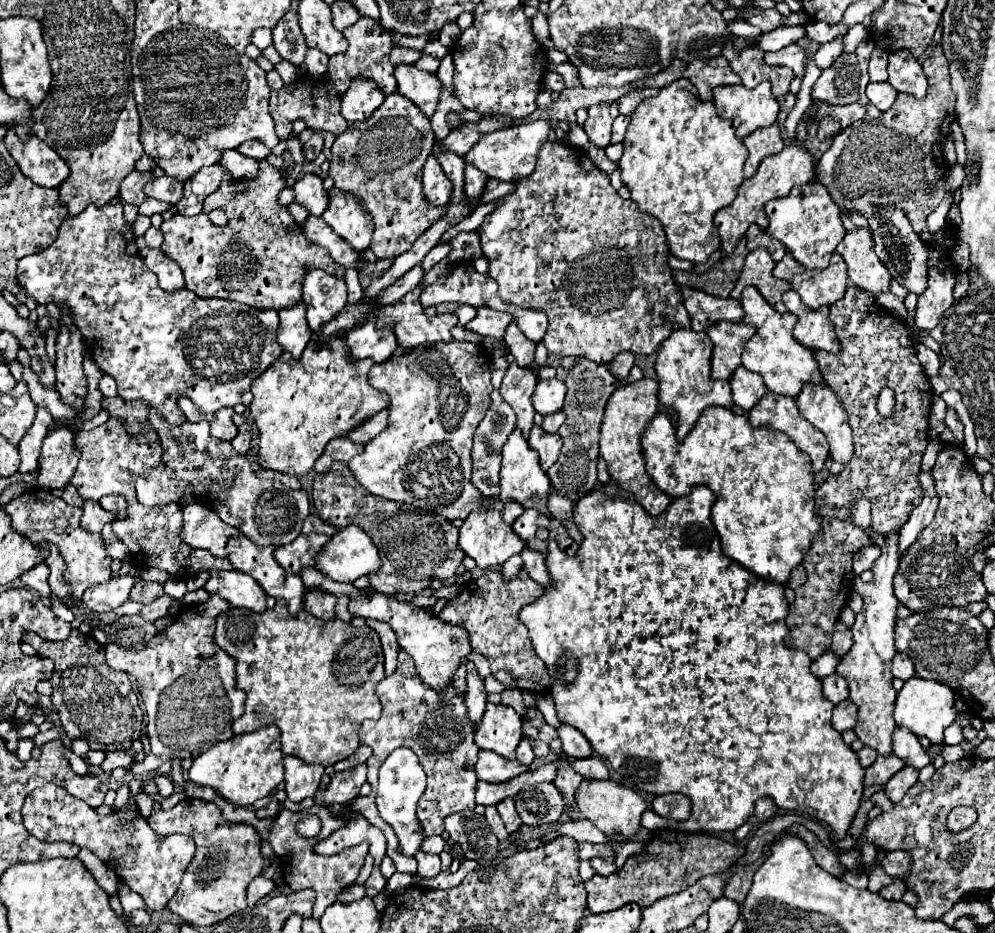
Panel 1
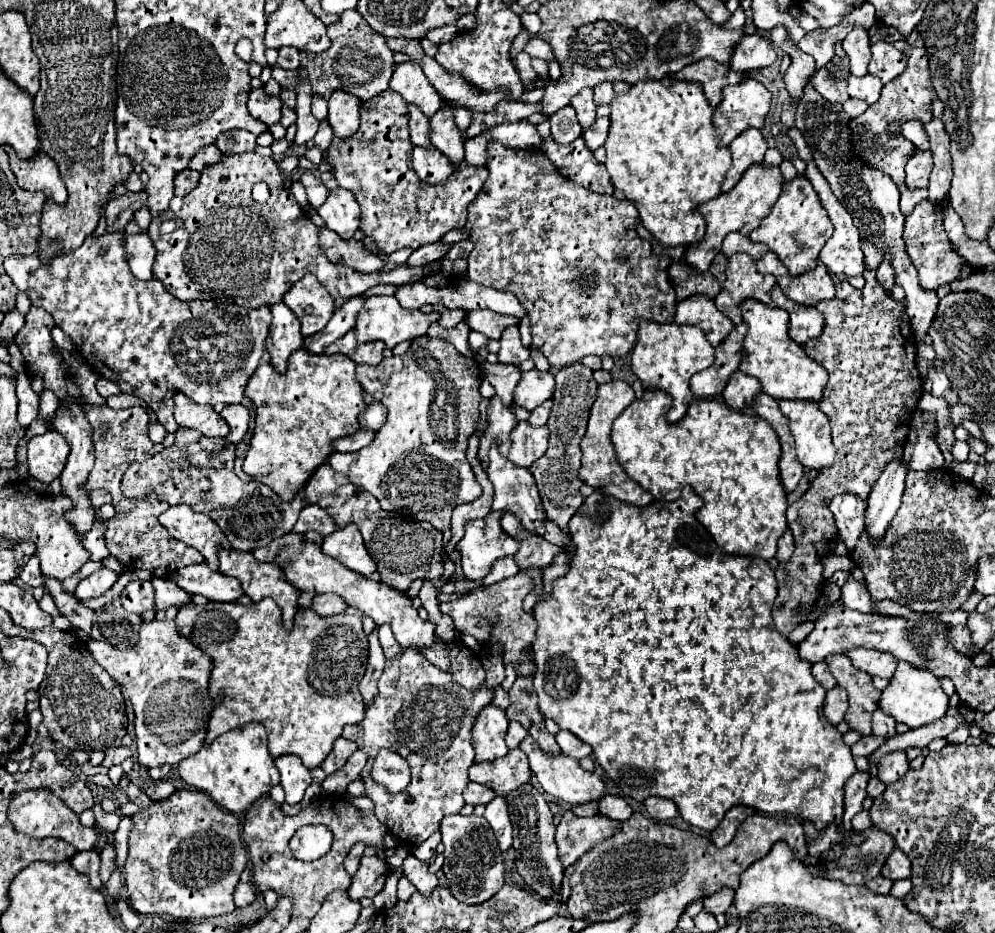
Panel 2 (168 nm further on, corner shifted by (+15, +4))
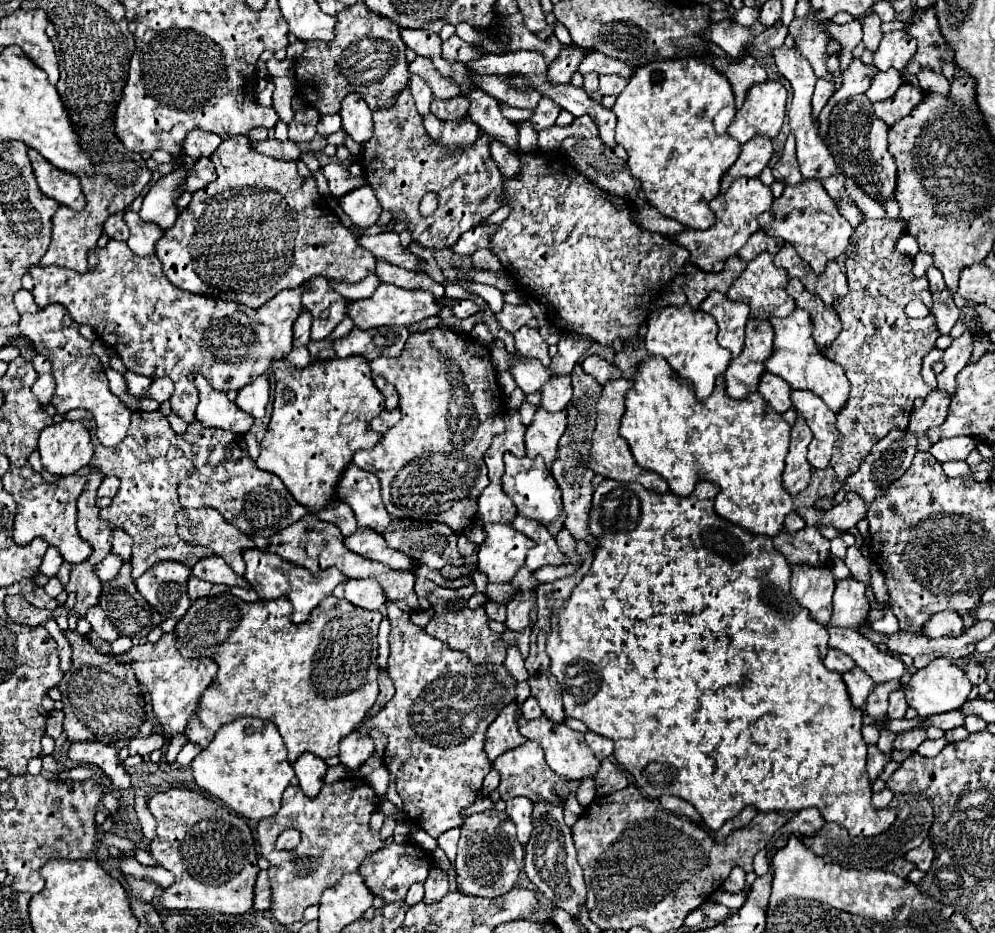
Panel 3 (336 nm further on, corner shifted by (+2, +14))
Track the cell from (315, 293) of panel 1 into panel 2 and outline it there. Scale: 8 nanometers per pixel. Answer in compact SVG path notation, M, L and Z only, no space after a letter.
M305 275L305 279L297 281L283 297L283 303L297 315L301 321L301 335L311 337L319 333L333 317L333 297L325 291L321 283L317 283L315 275Z

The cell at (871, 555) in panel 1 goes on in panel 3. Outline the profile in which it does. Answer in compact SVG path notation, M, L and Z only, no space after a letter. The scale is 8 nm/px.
M894 429L884 439L880 439L878 445L874 445L870 455L864 457L860 469L844 481L844 487L834 495L833 506L844 501L848 491L854 491L856 495L862 497L862 501L866 505L870 505L874 501L874 497L880 497L882 493L886 493L886 489L890 489L890 485L906 471L906 467L910 467L914 455L916 455L916 439L912 439L912 435L908 435L908 431Z

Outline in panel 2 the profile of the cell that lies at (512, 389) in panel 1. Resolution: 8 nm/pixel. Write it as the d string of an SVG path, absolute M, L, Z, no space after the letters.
M496 395L490 399L487 415L489 415L489 427L485 429L483 437L479 439L479 453L477 453L477 459L481 461L483 469L487 469L487 463L489 463L487 451L493 443L497 443L499 453L503 457L507 457L507 453L509 453L509 433L517 425L517 419L515 419L511 407L505 407Z

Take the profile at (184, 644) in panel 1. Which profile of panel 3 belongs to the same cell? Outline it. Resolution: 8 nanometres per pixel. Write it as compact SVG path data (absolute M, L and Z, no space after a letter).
M164 633L156 643L146 643L146 645L136 645L128 649L122 657L132 659L132 669L140 685L144 685L150 691L154 715L162 725L164 737L170 741L172 737L186 733L186 725L190 717L194 715L198 701L202 693L208 689L210 681L216 677L218 665L210 657L182 657L178 653L178 639L176 633Z

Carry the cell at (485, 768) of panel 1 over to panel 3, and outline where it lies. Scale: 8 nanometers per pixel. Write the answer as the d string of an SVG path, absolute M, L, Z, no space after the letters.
M526 741L524 745L520 745L518 749L510 749L506 753L502 753L496 761L492 761L492 769L500 773L500 785L498 785L498 791L500 791L500 797L504 801L512 799L512 797L518 797L518 795L524 795L532 801L536 799L546 799L550 803L564 803L564 799L568 797L570 789L568 789L568 781L558 777L544 761L544 753L542 753L542 747L534 741Z

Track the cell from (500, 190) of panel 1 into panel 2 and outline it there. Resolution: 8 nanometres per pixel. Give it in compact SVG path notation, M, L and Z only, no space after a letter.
M387 89L361 103L361 127L357 135L353 139L335 137L327 151L339 187L349 189L361 205L361 231L373 237L377 249L385 255L403 247L417 249L441 241L451 229L465 227L467 205L477 197L487 179L487 167L473 167L461 161L461 167L453 171L445 185L423 183L411 165L413 143L407 121L407 103L401 95Z

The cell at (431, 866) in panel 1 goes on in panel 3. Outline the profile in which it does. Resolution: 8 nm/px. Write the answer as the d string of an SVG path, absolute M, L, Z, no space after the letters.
M436 861L430 863L430 873L428 873L428 879L424 881L424 887L426 887L426 893L424 893L426 903L440 901L448 893L448 887L450 887L448 875L436 865Z

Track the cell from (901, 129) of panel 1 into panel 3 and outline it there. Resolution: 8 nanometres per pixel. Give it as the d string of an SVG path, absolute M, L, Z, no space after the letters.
M932 7L916 13L912 23L908 25L908 35L918 41L918 51L902 73L904 83L908 83L908 79L912 75L918 75L922 69L942 73L942 65L952 61L952 51L946 47L946 41L940 35L936 13Z

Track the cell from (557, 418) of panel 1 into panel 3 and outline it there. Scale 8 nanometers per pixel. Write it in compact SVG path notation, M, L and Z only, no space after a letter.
M568 375L552 377L552 381L542 389L542 403L540 403L540 407L550 411L550 413L556 413L556 411L562 411L568 405L570 399L572 399L570 377Z

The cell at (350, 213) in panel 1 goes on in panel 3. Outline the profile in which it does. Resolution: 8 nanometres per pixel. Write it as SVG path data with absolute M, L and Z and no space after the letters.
M362 185L358 189L352 189L350 193L342 195L338 199L338 203L344 209L344 213L352 219L352 223L362 229L374 225L382 213L382 209L376 201L374 189L370 189L370 185Z

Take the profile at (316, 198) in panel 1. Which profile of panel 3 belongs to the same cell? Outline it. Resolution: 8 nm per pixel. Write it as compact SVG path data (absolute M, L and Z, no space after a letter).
M340 163L324 165L324 167L322 167L322 173L324 173L324 177L326 177L328 185L330 185L332 197L342 197L342 195L346 195L350 189L356 189L356 187L360 187L360 185L366 183L362 177L354 179L354 177L348 173L346 165L340 165Z

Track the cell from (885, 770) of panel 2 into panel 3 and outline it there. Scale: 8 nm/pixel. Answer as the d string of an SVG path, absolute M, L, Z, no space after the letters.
M912 729L912 731L904 731L896 735L894 741L894 749L898 751L916 751L916 747L926 739L926 731L922 729Z

